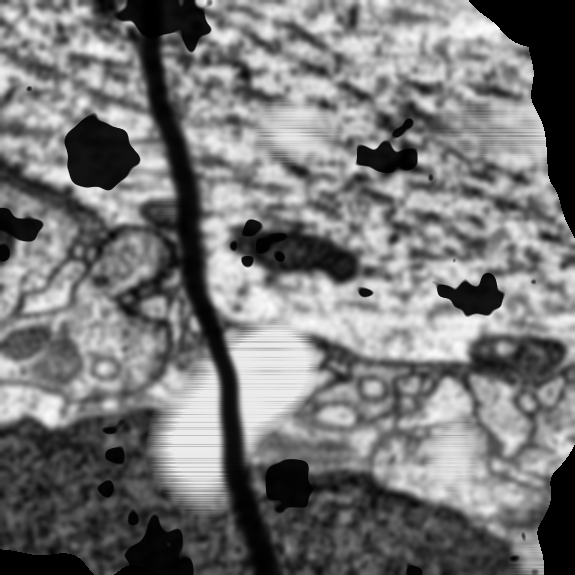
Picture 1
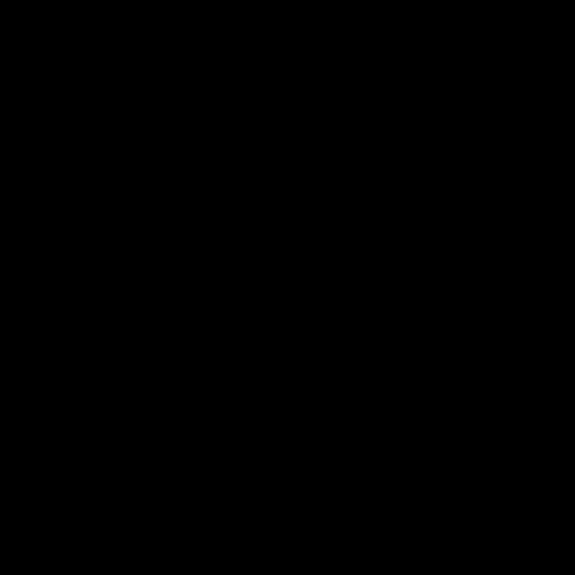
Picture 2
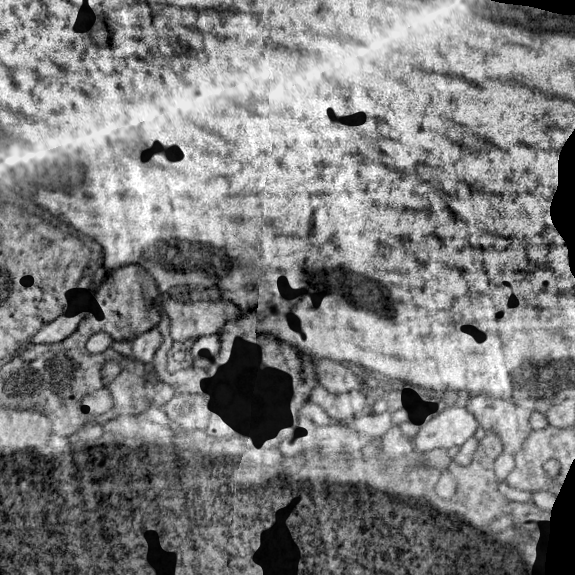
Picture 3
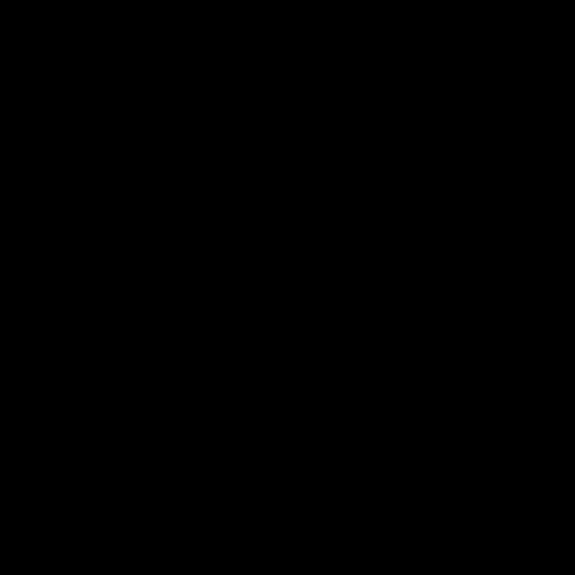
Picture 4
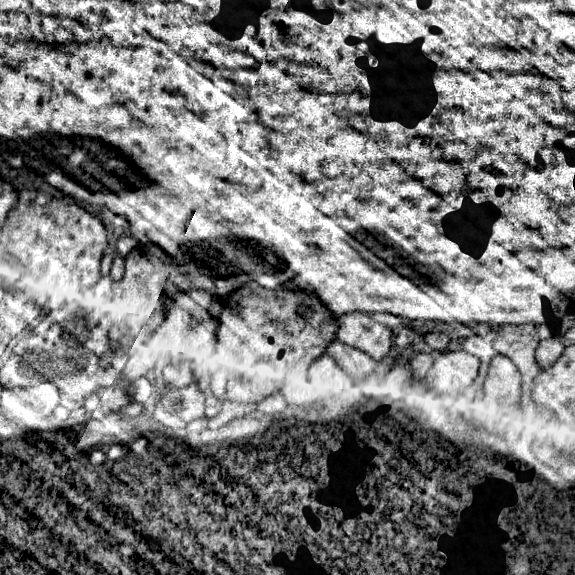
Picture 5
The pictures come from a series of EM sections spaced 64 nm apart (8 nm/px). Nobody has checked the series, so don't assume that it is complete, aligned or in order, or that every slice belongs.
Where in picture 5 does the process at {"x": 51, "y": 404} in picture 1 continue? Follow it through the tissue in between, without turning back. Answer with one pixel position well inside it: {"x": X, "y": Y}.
{"x": 24, "y": 406}

